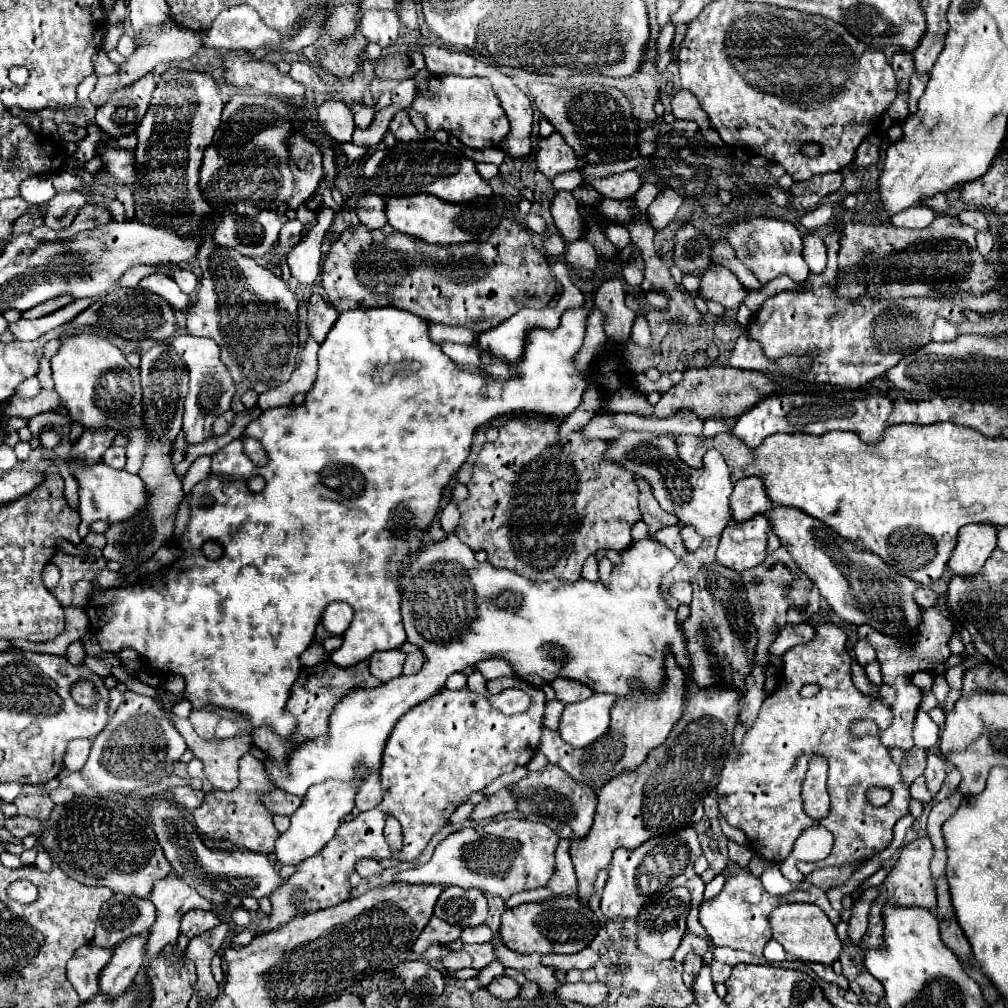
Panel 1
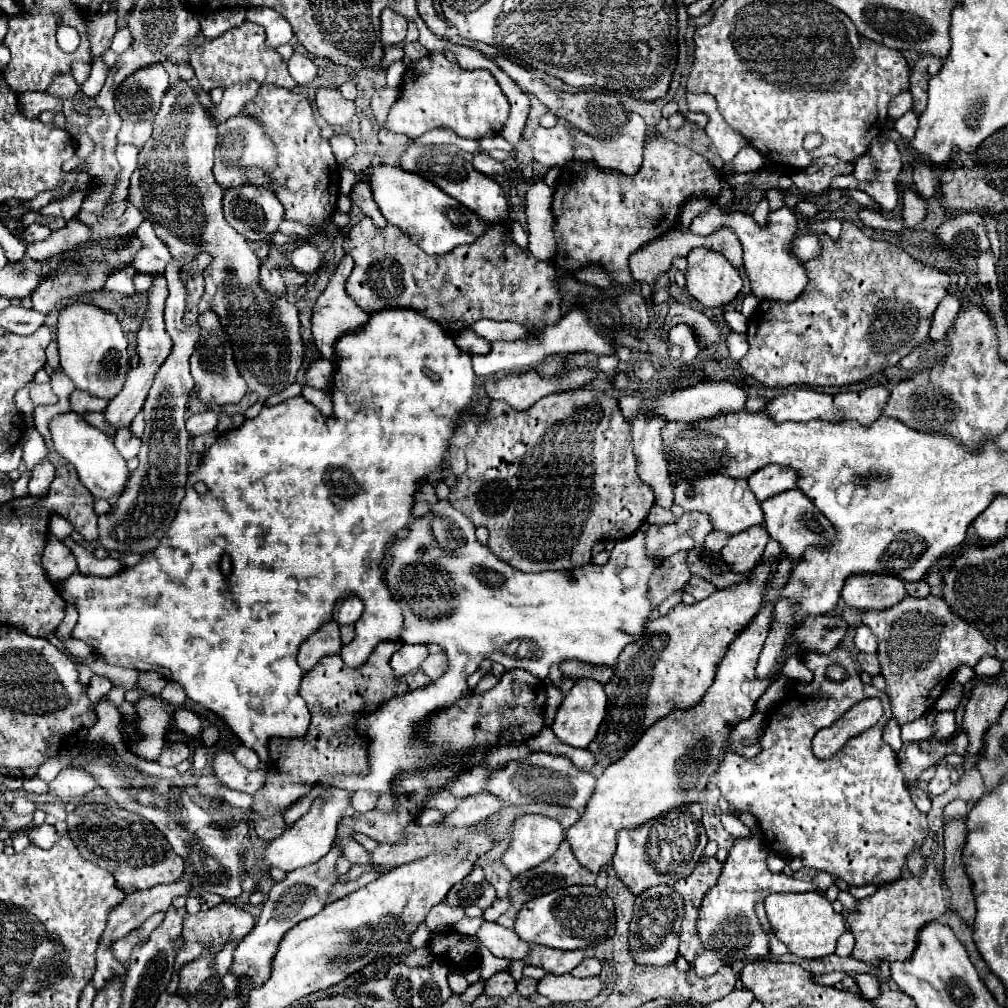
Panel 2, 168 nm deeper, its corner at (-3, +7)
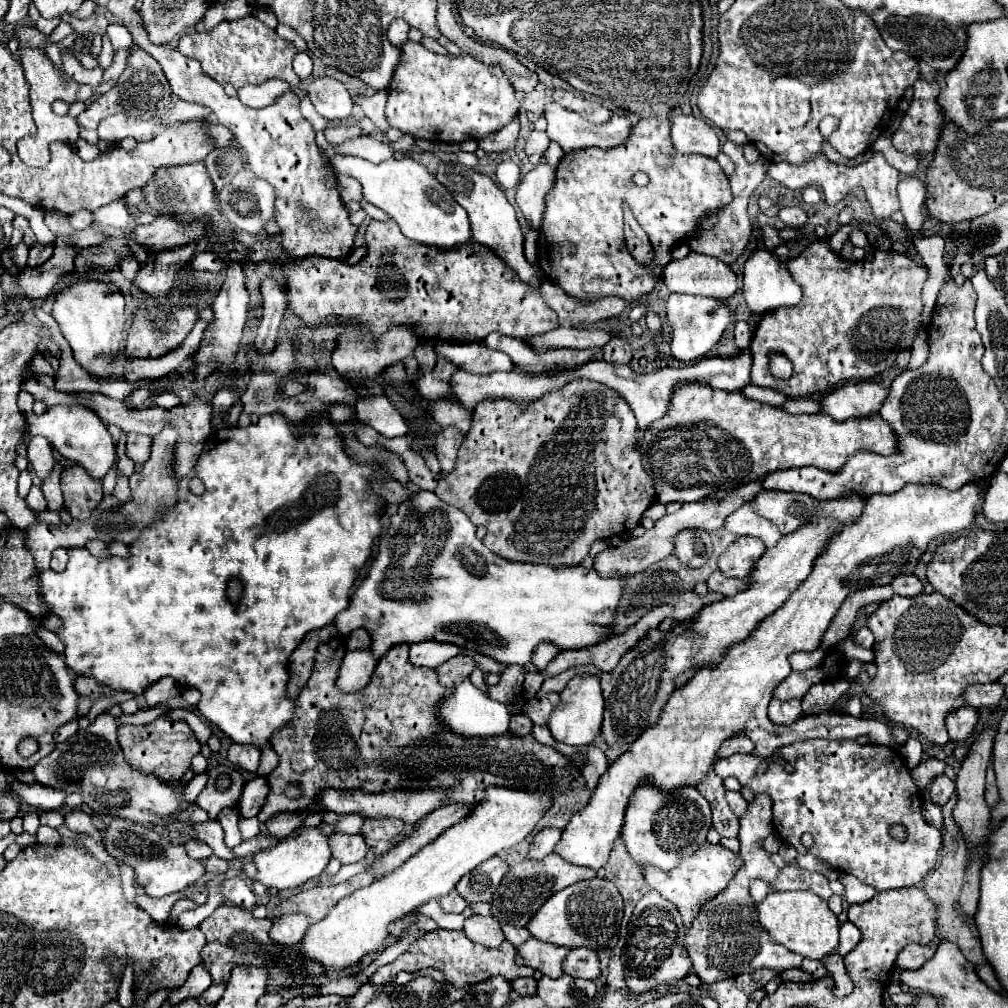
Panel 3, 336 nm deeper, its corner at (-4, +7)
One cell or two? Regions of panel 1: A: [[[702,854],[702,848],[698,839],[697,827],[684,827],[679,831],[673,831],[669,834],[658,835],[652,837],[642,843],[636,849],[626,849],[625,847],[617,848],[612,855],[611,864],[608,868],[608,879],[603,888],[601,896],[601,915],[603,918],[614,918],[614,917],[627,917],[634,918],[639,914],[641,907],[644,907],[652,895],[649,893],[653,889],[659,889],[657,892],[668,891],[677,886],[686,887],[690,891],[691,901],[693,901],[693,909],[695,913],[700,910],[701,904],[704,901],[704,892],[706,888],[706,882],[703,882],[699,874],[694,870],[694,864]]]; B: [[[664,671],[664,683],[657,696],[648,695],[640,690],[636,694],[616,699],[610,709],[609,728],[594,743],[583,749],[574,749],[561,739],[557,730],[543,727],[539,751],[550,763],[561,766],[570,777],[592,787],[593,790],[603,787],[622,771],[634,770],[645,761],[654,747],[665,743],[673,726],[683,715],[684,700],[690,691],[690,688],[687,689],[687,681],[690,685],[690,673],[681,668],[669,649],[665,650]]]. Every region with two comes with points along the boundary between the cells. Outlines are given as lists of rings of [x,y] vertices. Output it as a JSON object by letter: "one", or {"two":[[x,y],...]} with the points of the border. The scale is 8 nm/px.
{"A":"one","B":"one"}

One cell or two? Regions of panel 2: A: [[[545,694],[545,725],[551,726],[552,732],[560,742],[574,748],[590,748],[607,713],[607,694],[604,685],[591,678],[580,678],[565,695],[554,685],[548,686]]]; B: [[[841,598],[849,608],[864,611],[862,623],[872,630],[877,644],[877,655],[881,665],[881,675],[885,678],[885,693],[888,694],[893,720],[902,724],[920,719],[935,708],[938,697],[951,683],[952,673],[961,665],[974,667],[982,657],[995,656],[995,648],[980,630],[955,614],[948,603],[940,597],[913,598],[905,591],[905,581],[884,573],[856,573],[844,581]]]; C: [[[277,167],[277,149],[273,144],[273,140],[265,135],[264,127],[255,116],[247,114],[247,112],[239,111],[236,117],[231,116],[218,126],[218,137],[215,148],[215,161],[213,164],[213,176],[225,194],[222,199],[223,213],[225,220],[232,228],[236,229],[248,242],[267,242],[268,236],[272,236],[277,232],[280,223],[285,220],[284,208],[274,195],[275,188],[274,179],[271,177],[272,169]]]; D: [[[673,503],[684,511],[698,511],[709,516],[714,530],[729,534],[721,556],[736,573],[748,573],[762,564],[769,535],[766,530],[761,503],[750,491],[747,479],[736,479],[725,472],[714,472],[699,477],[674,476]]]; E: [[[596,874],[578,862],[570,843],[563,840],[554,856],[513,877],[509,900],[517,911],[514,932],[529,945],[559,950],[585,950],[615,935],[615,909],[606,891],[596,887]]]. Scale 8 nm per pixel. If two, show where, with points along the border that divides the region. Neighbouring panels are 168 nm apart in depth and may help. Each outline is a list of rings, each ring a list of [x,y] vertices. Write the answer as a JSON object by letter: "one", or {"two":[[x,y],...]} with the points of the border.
{"A":{"two":[[564,695],[555,711],[551,725]]},"B":{"two":[[909,595],[906,595],[892,607],[883,610],[869,609],[864,611]]},"C":{"two":[[225,189],[252,184],[269,188],[272,191]]},"D":{"two":[[762,525],[760,523],[754,524],[738,533],[729,535]]},"E":{"two":[[594,886],[586,884],[568,885],[555,889],[529,899],[518,911]]}}

